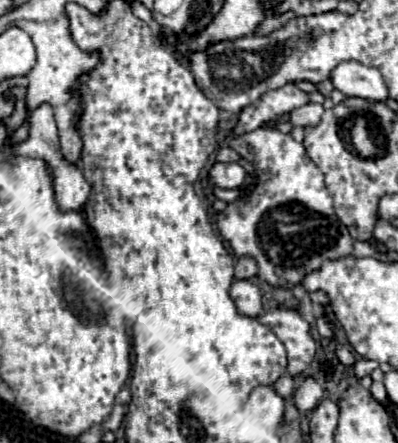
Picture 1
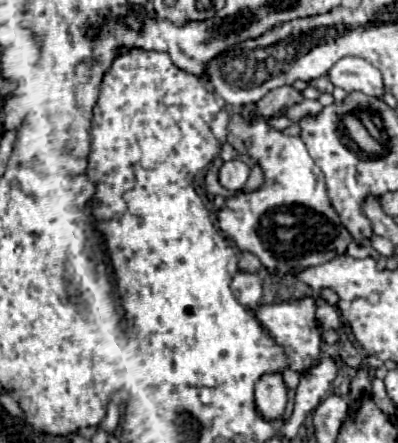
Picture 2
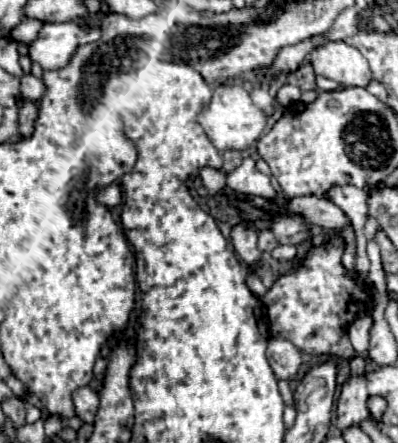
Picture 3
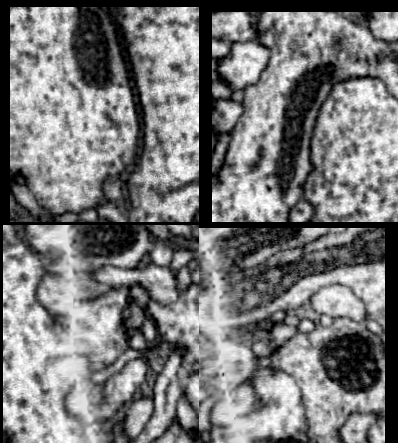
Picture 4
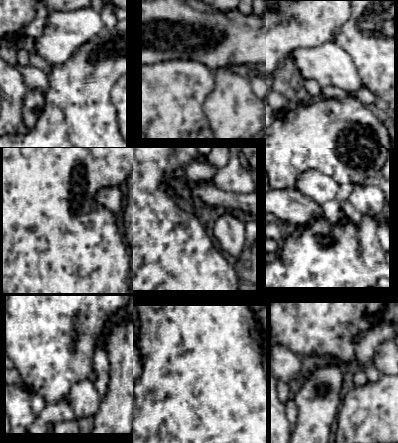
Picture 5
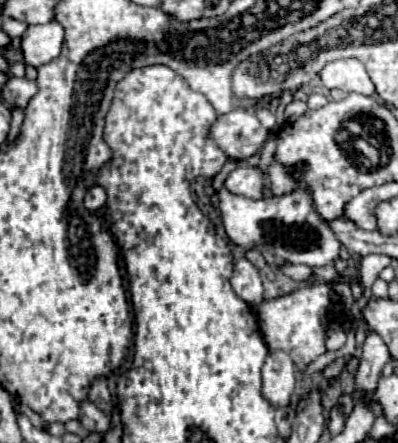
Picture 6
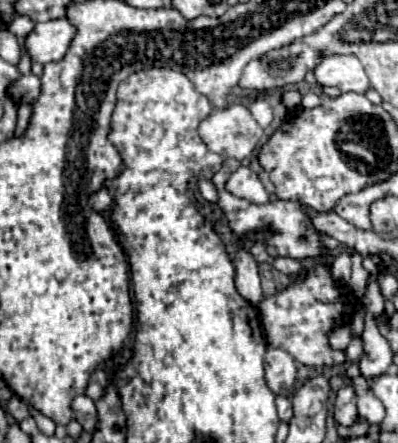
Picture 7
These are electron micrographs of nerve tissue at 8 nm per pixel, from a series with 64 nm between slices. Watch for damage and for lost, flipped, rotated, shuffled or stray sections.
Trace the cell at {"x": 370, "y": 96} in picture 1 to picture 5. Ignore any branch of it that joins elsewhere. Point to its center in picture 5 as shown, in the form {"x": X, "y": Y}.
{"x": 331, "y": 66}

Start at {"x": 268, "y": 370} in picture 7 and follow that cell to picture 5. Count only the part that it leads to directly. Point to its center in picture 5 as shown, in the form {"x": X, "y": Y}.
{"x": 286, "y": 365}

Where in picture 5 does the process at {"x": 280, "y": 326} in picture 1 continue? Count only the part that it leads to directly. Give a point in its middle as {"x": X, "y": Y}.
{"x": 323, "y": 272}

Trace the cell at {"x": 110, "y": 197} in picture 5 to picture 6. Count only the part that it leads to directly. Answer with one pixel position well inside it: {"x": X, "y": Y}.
{"x": 96, "y": 198}

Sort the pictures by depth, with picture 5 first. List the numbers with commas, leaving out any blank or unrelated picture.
5, 3, 7, 6, 4, 2, 1

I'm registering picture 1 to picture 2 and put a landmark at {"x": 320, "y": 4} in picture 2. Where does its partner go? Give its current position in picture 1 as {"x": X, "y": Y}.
{"x": 318, "y": 6}

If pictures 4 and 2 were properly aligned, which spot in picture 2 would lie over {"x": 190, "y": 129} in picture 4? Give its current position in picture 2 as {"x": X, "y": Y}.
{"x": 178, "y": 333}

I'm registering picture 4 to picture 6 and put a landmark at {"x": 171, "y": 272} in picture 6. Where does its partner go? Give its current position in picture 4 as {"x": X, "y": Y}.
{"x": 181, "y": 62}

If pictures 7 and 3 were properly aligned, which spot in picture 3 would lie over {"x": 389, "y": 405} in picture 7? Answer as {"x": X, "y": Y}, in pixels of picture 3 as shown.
{"x": 393, "y": 399}

